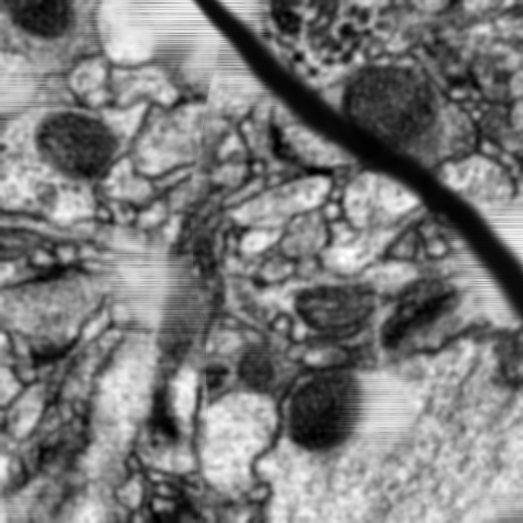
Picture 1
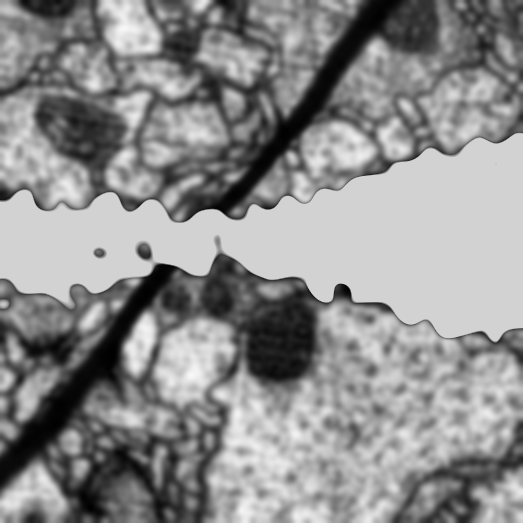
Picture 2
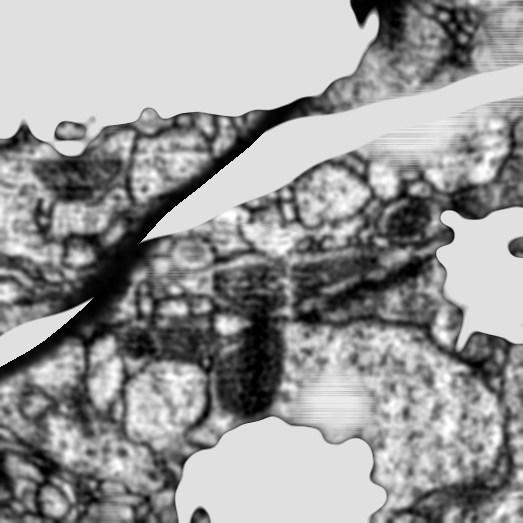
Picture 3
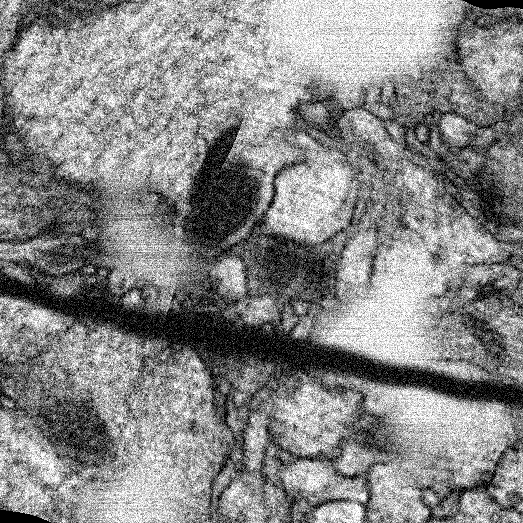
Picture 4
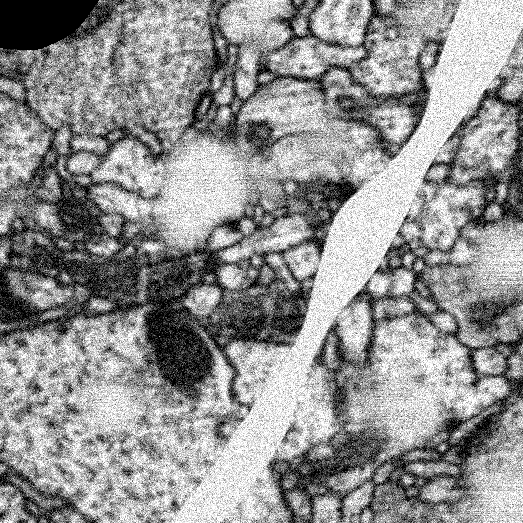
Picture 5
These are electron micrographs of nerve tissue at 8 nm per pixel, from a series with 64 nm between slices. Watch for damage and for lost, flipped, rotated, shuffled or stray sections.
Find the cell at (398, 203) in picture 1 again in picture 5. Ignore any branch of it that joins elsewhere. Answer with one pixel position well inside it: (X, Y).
(131, 164)

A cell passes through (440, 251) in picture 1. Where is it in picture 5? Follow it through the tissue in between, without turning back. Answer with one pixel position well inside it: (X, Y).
(97, 246)

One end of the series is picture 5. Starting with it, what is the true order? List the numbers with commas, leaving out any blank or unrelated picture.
5, 4, 3, 2, 1

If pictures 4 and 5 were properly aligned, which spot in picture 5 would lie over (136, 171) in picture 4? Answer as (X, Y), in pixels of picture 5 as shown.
(97, 341)

